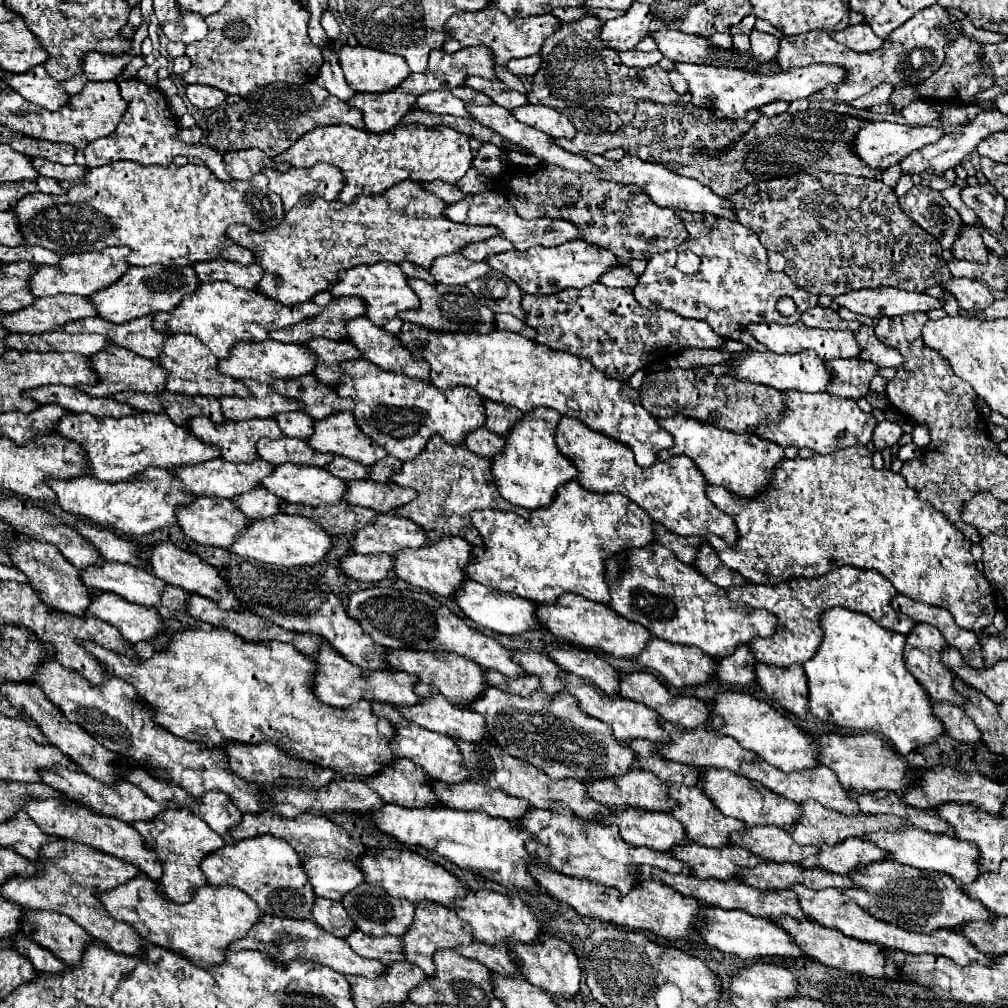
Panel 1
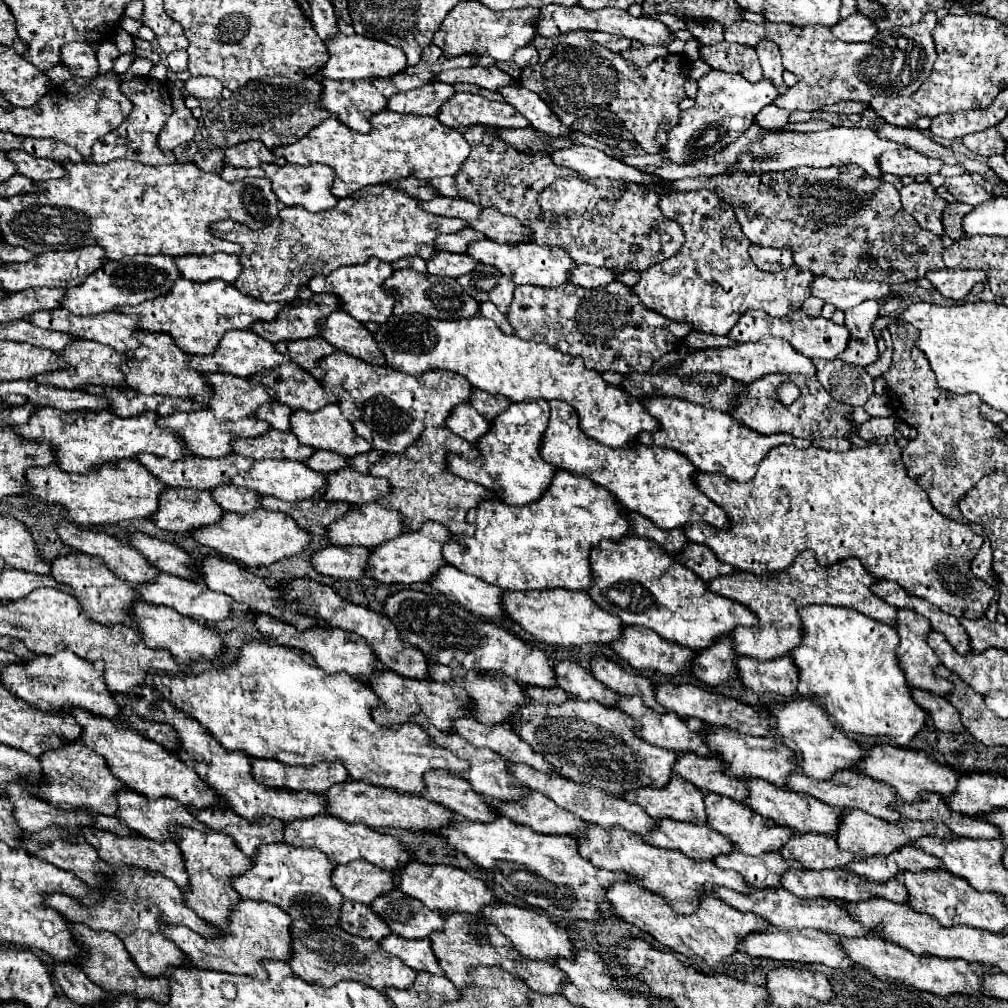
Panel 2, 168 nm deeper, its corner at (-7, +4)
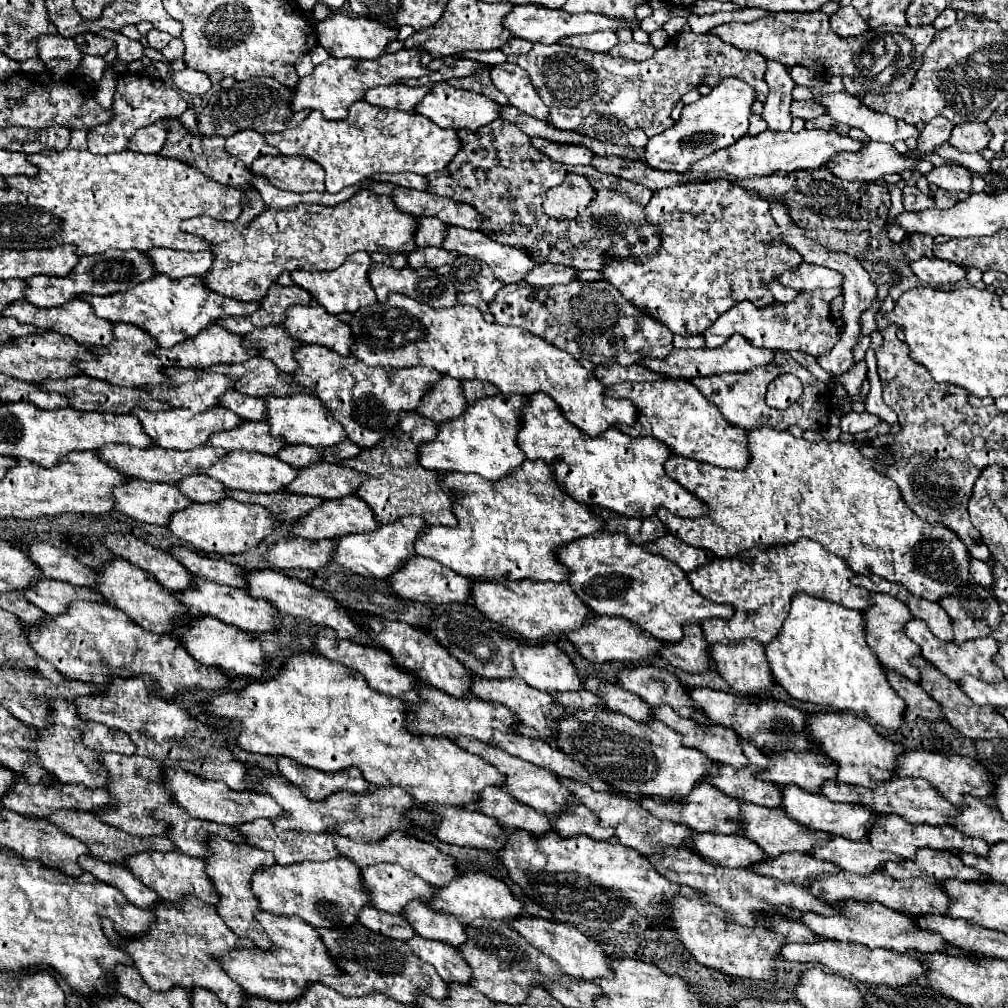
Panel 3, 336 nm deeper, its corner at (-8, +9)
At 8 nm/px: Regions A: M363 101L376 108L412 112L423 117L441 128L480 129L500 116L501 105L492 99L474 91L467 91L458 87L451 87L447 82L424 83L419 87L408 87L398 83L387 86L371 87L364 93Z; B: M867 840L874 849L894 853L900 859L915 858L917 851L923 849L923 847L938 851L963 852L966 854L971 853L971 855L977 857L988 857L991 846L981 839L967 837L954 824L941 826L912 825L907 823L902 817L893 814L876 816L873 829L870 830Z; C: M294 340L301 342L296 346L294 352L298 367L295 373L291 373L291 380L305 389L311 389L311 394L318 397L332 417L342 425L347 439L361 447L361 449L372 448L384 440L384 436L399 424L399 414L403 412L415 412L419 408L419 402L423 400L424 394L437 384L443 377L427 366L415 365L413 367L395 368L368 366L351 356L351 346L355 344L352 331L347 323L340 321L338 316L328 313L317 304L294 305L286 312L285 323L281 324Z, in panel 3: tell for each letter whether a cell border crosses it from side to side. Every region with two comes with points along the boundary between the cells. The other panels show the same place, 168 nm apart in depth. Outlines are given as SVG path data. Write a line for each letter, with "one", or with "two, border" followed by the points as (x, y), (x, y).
A: two, border (431, 84), (423, 98), (412, 111)
B: one
C: two, border (301, 344), (315, 343), (330, 348), (341, 355), (350, 356)

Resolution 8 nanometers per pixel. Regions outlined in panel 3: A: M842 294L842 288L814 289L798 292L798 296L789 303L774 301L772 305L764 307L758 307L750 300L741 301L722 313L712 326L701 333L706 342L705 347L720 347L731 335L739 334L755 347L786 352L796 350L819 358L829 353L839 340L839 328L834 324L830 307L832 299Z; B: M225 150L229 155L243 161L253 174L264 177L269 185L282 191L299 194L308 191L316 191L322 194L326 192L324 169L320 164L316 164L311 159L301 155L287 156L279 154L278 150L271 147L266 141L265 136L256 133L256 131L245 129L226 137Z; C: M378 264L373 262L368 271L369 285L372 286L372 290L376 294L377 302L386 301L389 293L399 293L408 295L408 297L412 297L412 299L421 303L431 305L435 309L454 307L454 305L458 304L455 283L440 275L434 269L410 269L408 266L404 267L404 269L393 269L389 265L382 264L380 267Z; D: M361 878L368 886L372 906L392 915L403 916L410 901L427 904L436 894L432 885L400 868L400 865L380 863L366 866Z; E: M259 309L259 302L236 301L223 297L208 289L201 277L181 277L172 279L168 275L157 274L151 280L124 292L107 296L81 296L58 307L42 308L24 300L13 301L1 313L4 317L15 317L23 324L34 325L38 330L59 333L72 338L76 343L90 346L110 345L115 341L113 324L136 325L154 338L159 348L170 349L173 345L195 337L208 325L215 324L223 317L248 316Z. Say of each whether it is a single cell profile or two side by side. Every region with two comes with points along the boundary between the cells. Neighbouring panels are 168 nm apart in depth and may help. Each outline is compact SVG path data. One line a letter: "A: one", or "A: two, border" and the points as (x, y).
A: one
B: two, border (278, 154), (259, 156), (250, 167)
C: one
D: one
E: two, border (80, 297), (90, 305), (97, 316), (105, 318), (112, 324)

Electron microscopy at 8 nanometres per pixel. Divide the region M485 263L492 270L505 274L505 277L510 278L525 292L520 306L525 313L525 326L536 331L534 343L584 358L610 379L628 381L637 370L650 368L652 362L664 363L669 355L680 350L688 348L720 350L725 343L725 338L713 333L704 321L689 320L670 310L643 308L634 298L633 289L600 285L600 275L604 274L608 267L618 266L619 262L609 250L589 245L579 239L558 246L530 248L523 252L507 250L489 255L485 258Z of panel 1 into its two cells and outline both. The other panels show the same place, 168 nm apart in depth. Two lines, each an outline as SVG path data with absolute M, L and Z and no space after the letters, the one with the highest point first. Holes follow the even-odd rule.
M579 239L567 241L558 246L535 247L519 252L507 250L489 255L485 263L494 271L505 274L526 294L543 296L560 293L561 290L579 289L599 283L599 278L608 267L618 266L619 262L609 250L589 245Z
M600 283L585 288L561 290L560 293L534 296L524 293L520 302L525 313L525 326L536 331L533 339L537 345L548 346L552 350L568 352L578 358L588 360L594 368L601 370L607 378L628 381L637 370L650 368L652 362L666 362L671 354L688 348L712 348L720 350L725 338L709 329L704 321L693 321L670 310L650 310L643 308L634 298L633 289L610 288Z

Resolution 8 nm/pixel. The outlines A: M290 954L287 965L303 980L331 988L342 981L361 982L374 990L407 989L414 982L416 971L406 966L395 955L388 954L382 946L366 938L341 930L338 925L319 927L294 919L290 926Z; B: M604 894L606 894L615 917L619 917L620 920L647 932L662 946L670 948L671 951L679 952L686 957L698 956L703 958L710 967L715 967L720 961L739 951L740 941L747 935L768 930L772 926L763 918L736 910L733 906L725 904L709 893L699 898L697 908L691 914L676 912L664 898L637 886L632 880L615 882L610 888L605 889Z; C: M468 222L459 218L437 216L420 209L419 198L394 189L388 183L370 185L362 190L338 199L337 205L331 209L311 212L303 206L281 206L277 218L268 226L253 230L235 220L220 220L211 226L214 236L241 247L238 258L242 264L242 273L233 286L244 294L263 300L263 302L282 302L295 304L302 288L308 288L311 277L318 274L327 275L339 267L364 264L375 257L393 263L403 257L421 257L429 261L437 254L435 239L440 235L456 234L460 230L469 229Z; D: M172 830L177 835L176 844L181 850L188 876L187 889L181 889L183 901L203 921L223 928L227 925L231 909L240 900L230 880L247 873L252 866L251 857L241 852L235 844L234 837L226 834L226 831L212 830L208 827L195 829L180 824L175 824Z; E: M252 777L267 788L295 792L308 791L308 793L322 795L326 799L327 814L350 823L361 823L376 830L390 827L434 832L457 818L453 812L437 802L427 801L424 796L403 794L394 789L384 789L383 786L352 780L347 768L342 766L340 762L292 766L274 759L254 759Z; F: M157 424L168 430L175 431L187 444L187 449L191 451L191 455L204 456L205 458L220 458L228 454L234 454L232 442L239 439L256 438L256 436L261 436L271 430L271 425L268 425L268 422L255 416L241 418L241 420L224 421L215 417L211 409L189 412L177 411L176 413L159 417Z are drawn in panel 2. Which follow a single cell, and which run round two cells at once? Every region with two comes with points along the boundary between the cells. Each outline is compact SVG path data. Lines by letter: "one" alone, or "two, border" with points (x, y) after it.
A: one
B: one
C: one
D: one
E: two, border (348, 776), (344, 781), (332, 785), (321, 794)
F: one

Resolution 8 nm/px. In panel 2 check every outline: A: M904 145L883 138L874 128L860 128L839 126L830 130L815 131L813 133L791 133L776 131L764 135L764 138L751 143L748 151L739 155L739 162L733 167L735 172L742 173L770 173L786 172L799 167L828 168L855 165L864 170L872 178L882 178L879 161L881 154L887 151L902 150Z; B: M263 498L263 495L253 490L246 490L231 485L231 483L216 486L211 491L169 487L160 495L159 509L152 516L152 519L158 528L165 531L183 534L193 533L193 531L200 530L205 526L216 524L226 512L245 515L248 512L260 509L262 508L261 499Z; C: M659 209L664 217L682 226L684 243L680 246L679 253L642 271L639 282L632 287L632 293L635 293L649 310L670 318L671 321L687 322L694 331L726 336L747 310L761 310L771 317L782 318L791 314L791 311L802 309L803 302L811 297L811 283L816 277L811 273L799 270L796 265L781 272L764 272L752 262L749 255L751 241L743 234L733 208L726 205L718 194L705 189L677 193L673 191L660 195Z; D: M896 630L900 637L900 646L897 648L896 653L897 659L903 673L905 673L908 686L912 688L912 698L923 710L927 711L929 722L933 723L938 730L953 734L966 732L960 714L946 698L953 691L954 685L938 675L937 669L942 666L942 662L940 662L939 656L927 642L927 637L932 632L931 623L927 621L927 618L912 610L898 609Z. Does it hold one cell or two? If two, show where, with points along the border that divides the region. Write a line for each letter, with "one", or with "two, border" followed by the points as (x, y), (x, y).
A: one
B: two, border (210, 491), (211, 496), (226, 511)
C: one
D: two, border (912, 689), (914, 687), (926, 689), (929, 692), (945, 697)

